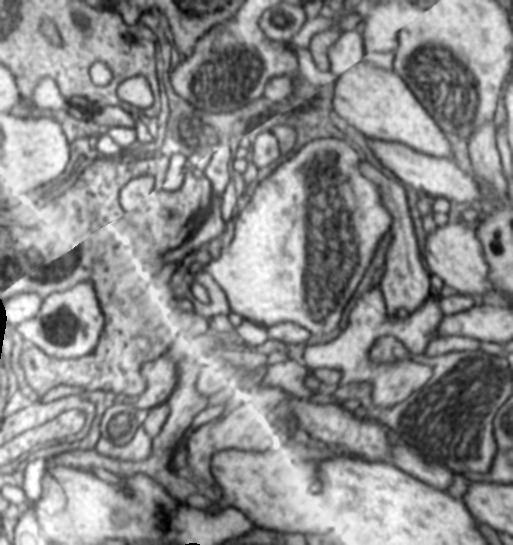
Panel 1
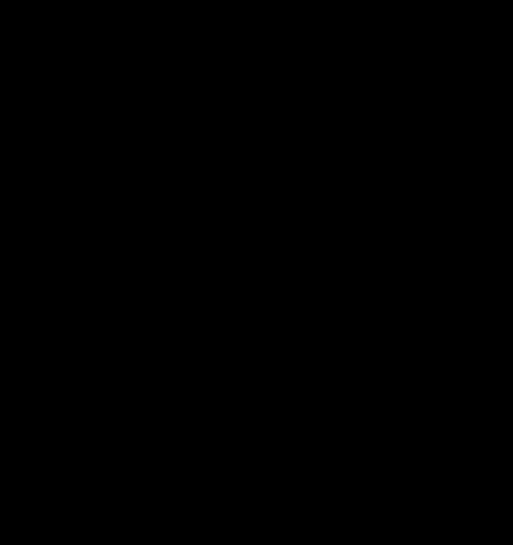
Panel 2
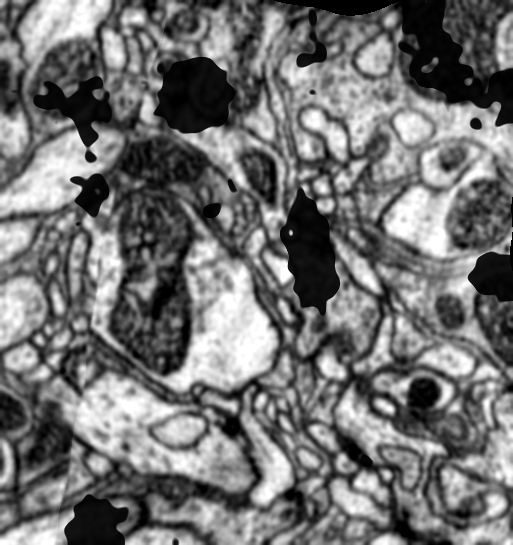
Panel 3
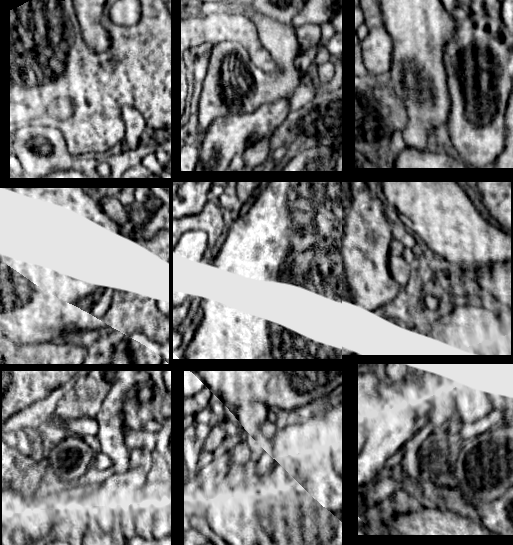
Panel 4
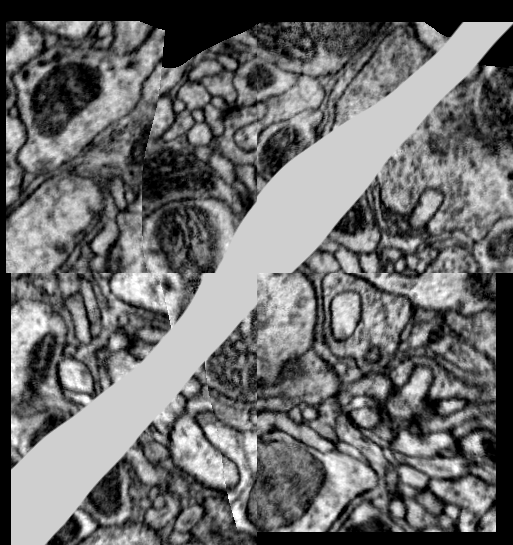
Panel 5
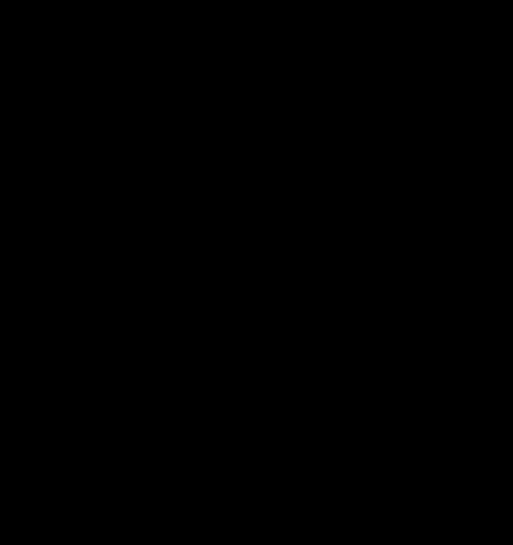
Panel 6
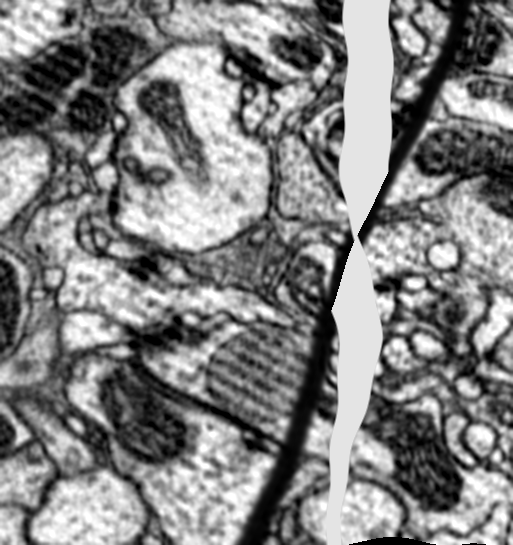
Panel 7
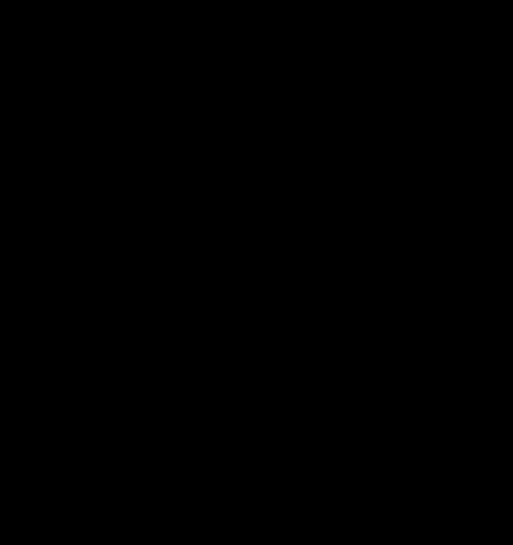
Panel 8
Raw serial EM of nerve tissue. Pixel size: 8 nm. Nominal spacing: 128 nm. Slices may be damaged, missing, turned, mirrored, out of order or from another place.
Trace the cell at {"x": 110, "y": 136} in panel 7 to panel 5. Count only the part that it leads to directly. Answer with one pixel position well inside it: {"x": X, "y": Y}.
{"x": 100, "y": 244}

